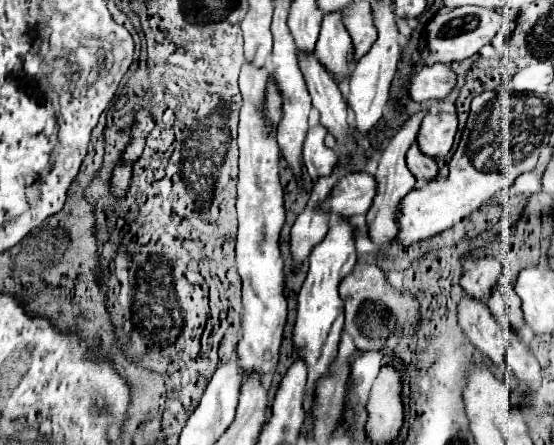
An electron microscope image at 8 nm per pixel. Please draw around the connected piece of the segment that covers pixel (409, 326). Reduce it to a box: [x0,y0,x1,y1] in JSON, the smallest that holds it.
[340,263,422,351]

